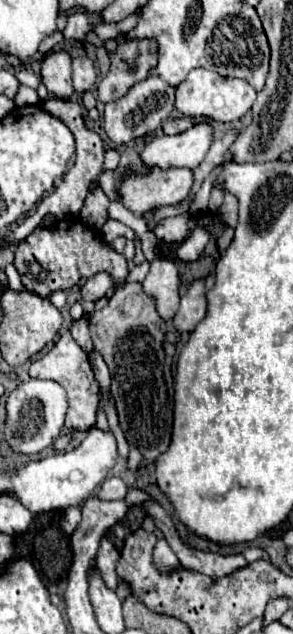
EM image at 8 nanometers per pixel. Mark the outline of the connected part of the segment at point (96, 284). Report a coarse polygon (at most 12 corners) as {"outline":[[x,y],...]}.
{"outline":[[97,273],[81,287],[83,301],[105,297],[115,283],[107,273]]}

